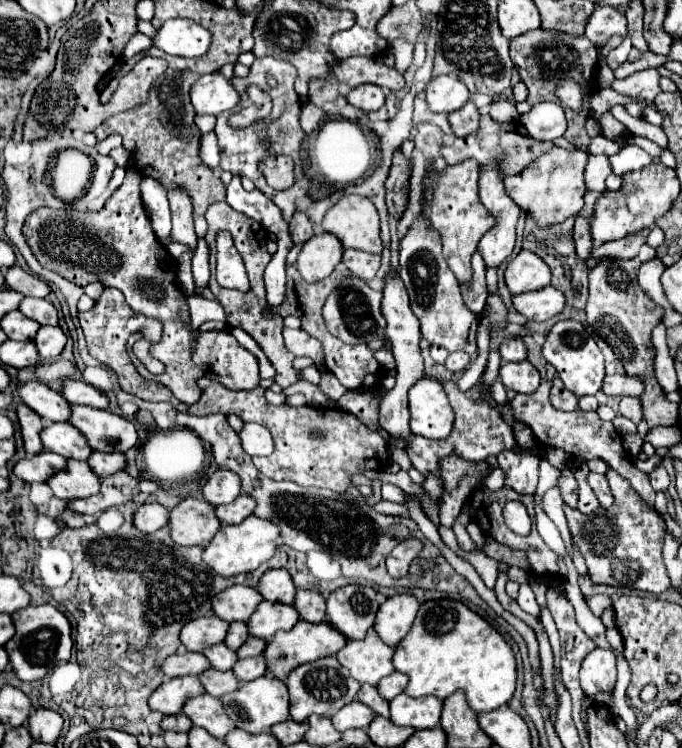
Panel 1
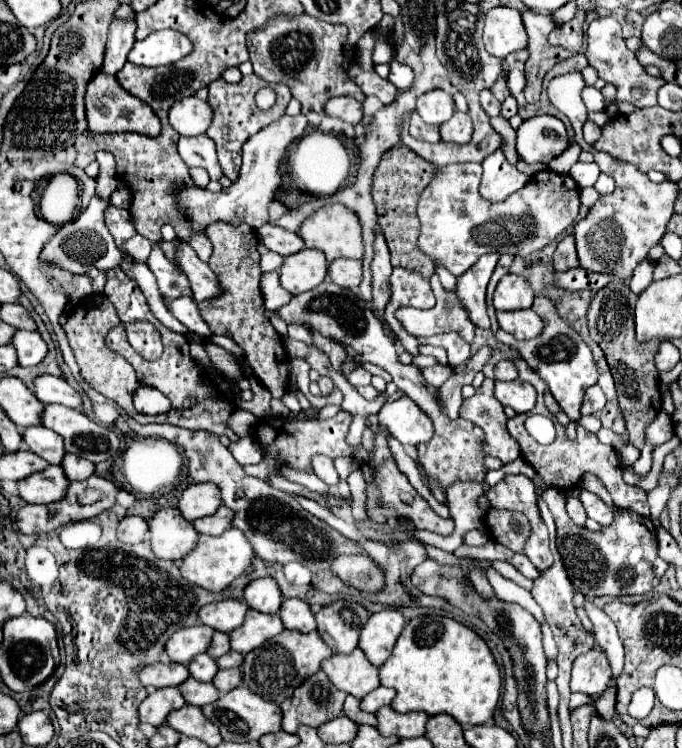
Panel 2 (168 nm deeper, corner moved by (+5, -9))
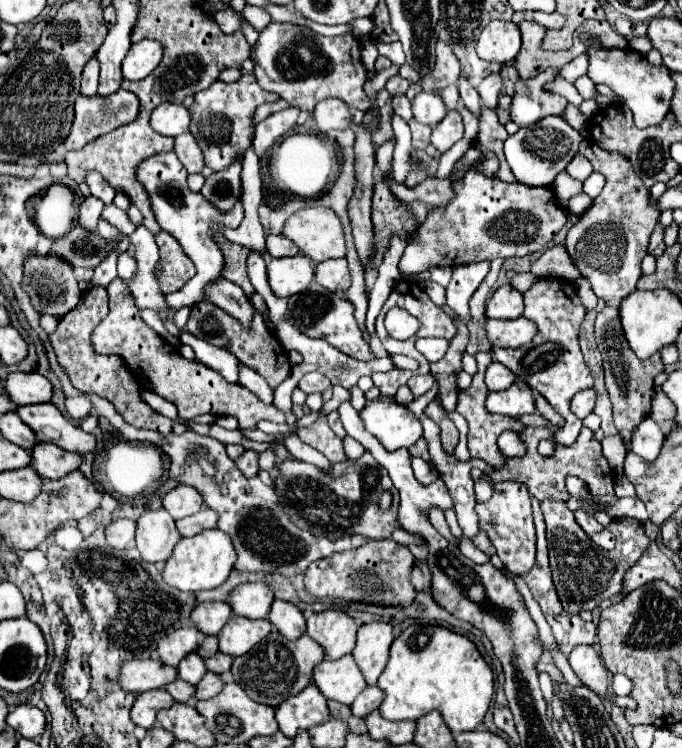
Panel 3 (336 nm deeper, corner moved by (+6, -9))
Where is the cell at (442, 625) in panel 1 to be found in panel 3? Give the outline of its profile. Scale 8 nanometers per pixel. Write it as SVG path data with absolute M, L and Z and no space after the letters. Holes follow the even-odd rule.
M412 624L392 642L390 660L378 678L378 686L384 690L386 698L380 706L380 714L386 720L418 720L420 716L438 710L452 732L476 730L482 724L492 696L494 696L494 672L478 652L472 640L436 624Z

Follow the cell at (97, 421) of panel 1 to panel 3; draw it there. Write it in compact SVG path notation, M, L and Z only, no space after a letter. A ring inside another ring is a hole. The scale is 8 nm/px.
M54 404L20 406L18 416L28 424L40 442L52 442L68 452L86 454L96 450L96 436L84 432L70 418L66 418Z

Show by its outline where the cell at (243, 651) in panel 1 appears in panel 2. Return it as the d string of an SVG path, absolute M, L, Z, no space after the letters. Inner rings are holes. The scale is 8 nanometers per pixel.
M227 652L225 656L221 656L221 658L217 658L217 666L219 668L239 668L241 666L241 660L243 660L243 656L239 654L239 652Z

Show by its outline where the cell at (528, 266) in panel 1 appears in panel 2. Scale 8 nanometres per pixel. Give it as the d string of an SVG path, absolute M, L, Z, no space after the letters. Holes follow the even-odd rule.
M507 274L497 284L497 290L493 294L493 306L495 310L507 310L507 312L523 310L533 304L533 298L535 292L529 288L529 284L525 284L525 280L521 280L521 276Z

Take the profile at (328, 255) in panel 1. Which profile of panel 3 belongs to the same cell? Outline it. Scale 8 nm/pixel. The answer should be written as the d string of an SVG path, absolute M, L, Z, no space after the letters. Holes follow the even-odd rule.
M296 254L288 258L276 258L268 264L268 282L276 296L292 296L304 292L314 280L314 262L308 256Z

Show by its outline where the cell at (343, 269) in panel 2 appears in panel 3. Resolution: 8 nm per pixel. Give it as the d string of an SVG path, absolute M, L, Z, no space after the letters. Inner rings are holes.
M346 258L326 260L326 262L318 264L316 266L316 280L332 292L346 292L352 282Z

